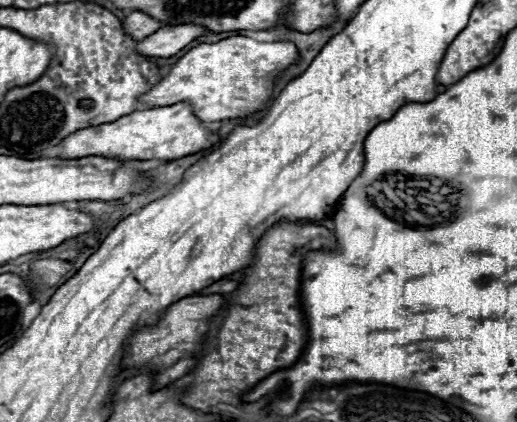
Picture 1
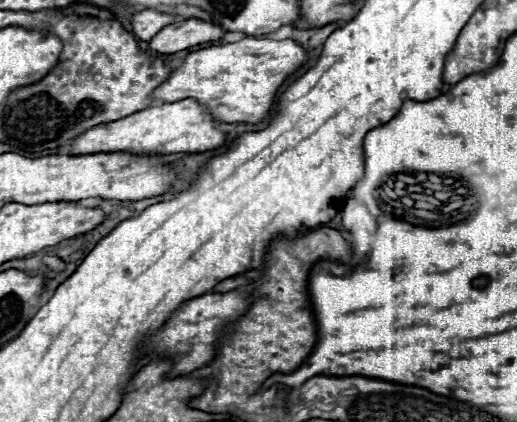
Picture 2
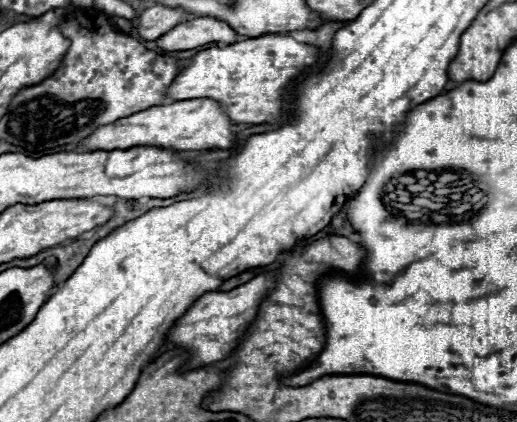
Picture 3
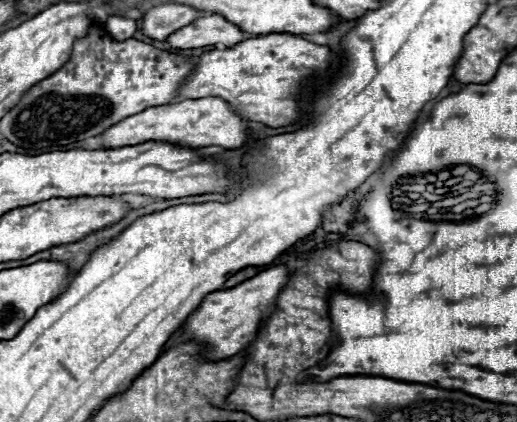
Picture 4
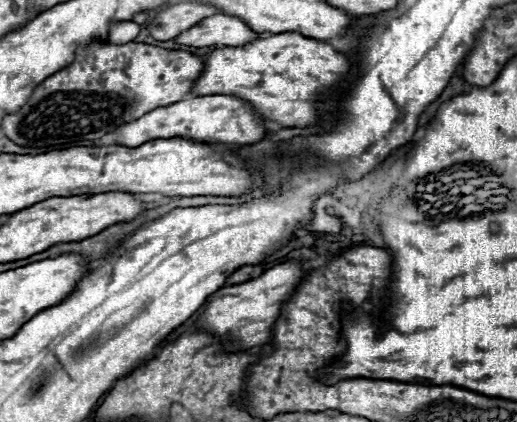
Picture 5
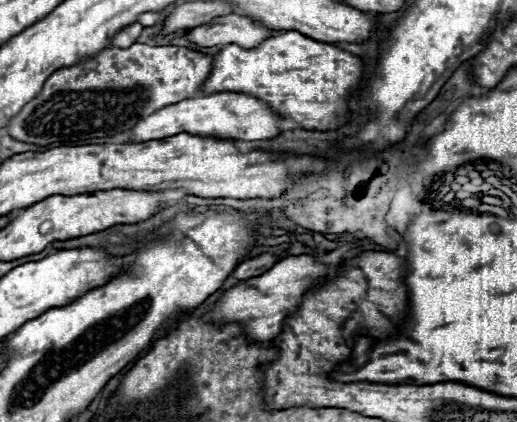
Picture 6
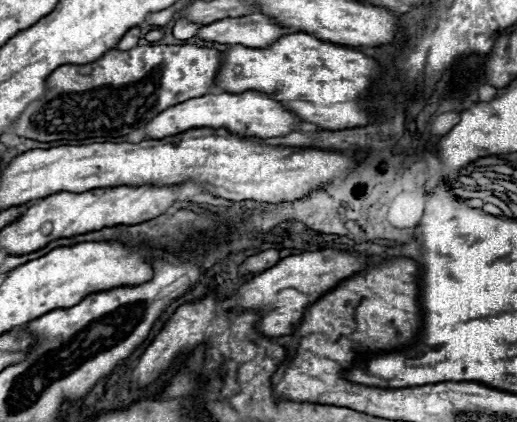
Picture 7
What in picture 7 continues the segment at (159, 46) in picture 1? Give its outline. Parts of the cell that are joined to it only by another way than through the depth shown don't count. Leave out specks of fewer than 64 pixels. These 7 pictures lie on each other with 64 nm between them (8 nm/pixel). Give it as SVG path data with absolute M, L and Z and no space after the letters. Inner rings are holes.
M248 14L236 18L222 18L202 26L196 38L204 42L242 44L246 48L266 48L280 36L288 34L288 28L272 22L264 14Z

